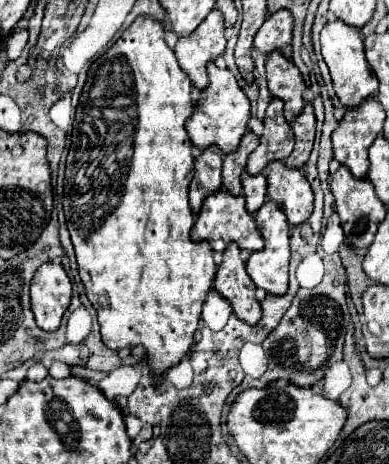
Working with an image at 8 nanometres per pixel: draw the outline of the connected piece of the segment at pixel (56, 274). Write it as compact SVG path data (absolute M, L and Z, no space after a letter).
M43 263L31 281L31 309L41 329L59 327L65 309L71 303L71 279L61 263Z

